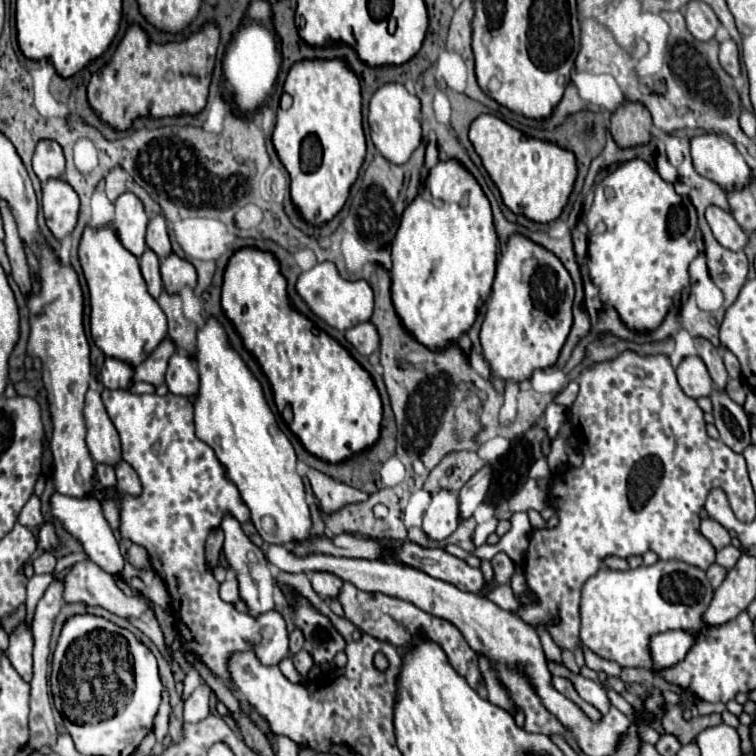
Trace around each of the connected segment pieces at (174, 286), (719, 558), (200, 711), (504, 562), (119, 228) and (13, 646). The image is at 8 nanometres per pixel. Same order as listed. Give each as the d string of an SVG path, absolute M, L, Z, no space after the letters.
M170 254L160 264L160 274L164 282L164 290L168 294L180 294L184 288L196 288L196 270L190 262L178 258L176 254Z
M728 544L728 546L724 546L722 550L718 550L718 554L716 554L716 562L730 570L730 568L736 564L736 560L738 560L738 556L740 556L740 554L742 554L742 550L740 550L740 548L736 548L736 546Z
M198 688L190 694L190 698L184 702L184 720L186 722L198 722L204 720L208 714L208 696L210 692Z
M498 552L492 558L492 568L494 568L494 578L492 578L490 584L500 586L500 584L508 584L510 582L510 576L514 574L514 562L504 552Z
M126 192L116 200L116 216L114 216L114 230L122 246L132 252L136 258L140 258L146 250L144 236L146 236L146 226L148 226L148 214L142 208L142 202Z
M22 624L12 636L10 636L10 648L8 648L8 658L16 672L22 676L24 682L32 680L32 636L26 624Z

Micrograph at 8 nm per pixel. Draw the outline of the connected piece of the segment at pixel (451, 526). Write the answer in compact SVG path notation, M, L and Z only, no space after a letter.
M438 492L424 514L422 530L430 540L446 540L458 528L458 498L454 492Z

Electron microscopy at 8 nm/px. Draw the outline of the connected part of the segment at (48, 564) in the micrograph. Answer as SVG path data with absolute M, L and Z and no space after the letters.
M42 554L42 556L38 556L34 562L32 562L32 566L34 566L34 574L52 574L54 572L54 566L56 566L56 558L54 558L54 554Z

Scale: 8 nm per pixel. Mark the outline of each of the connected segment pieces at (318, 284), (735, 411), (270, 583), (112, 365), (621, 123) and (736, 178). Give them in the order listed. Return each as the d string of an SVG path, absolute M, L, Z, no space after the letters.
M322 262L322 264L316 264L312 270L302 272L296 280L296 292L308 304L314 316L318 316L320 320L324 320L328 326L336 330L352 328L360 322L370 320L372 316L372 308L374 308L372 288L364 280L358 280L358 282L344 280L332 262Z
M714 390L710 396L714 404L714 424L720 432L720 440L734 452L742 452L750 444L750 420L742 406L730 400L726 392Z
M224 516L222 526L224 530L224 556L228 566L234 570L236 578L238 578L238 590L240 590L240 600L248 606L248 614L250 616L260 616L264 612L274 610L274 578L270 574L268 562L262 554L262 550L258 546L254 546L248 536L242 532L240 522L234 520L232 516Z
M114 358L104 360L104 366L100 370L100 382L104 384L104 388L126 390L130 386L130 378L132 378L132 368L128 364L122 364L120 360Z
M624 102L624 106L612 114L610 134L618 148L646 146L652 138L652 118L642 104Z
M724 134L692 136L690 150L696 172L722 188L742 188L750 182L750 168L744 156Z

